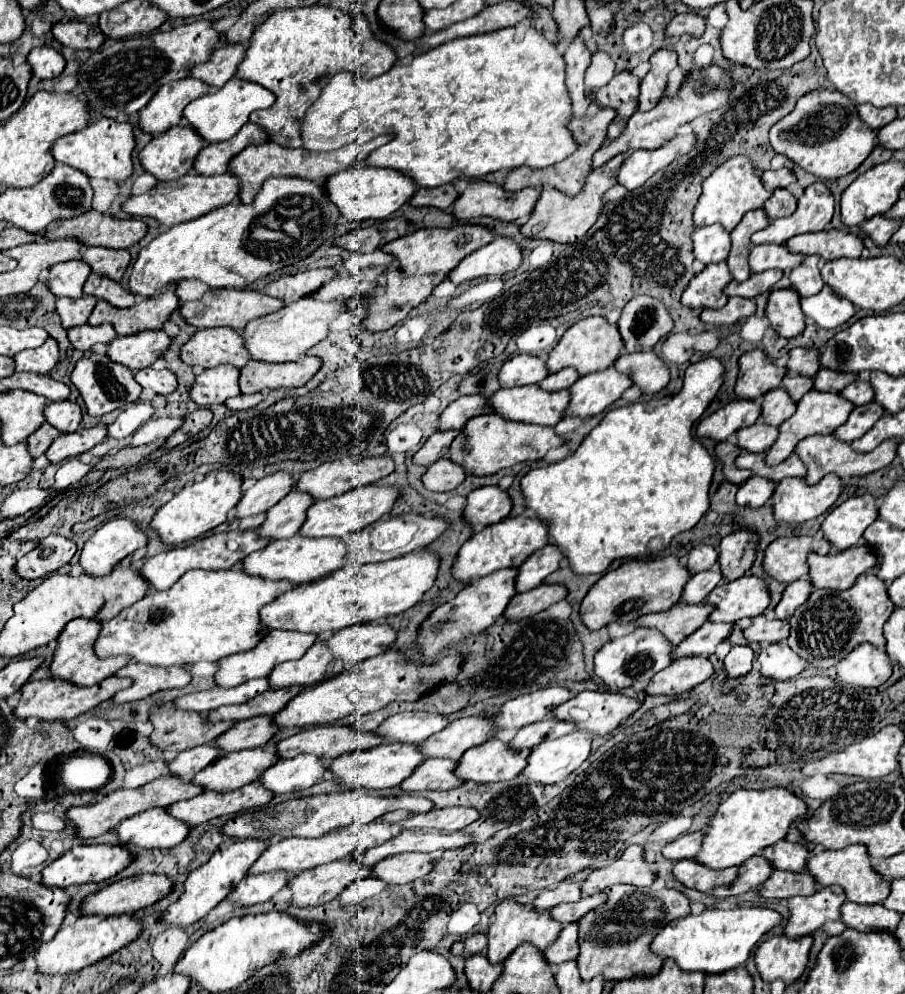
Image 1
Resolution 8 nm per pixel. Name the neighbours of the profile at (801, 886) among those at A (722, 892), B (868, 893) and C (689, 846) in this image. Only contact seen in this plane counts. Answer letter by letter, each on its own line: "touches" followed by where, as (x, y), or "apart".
A: touches (765, 879)
B: touches (812, 878)
C: apart

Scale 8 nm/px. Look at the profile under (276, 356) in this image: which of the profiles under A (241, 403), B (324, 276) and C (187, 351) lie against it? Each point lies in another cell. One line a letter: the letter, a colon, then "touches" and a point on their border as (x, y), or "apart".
A: apart
B: touches (297, 300)
C: touches (245, 346)

